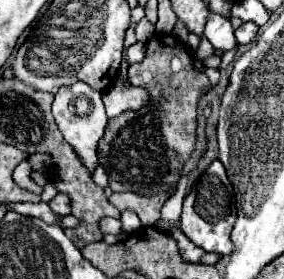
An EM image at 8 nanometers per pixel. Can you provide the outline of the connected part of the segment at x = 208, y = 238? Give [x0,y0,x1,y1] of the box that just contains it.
[181,160,237,254]

